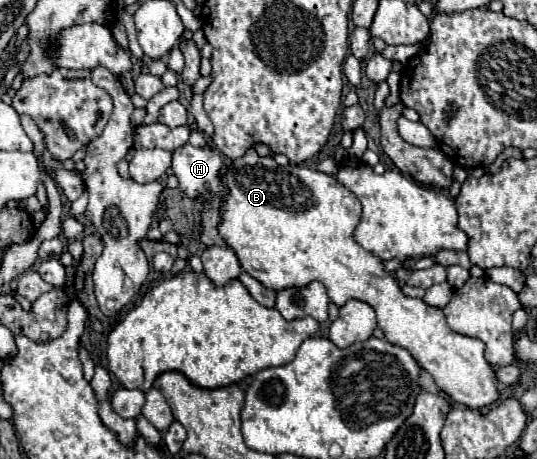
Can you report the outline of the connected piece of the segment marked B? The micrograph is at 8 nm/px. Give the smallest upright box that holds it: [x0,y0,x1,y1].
[219,151,497,409]

